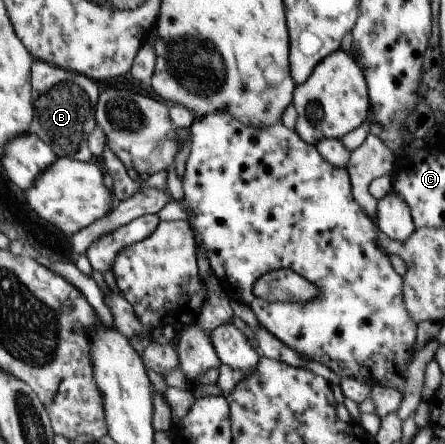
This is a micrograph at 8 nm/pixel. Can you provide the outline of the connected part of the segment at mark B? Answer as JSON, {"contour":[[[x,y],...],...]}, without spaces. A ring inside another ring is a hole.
{"contour":[[[34,60],[30,66],[30,95],[33,116],[29,121],[28,132],[40,138],[56,157],[83,162],[95,160],[87,149],[86,140],[95,126],[94,108],[99,96],[96,81],[53,64]]]}

